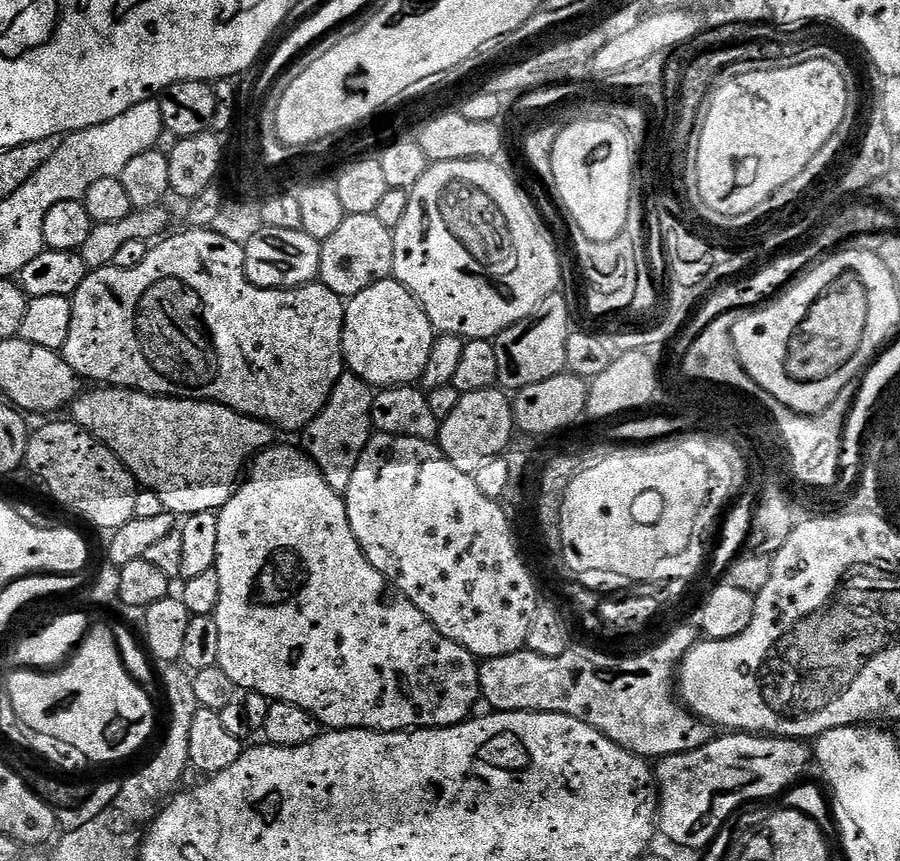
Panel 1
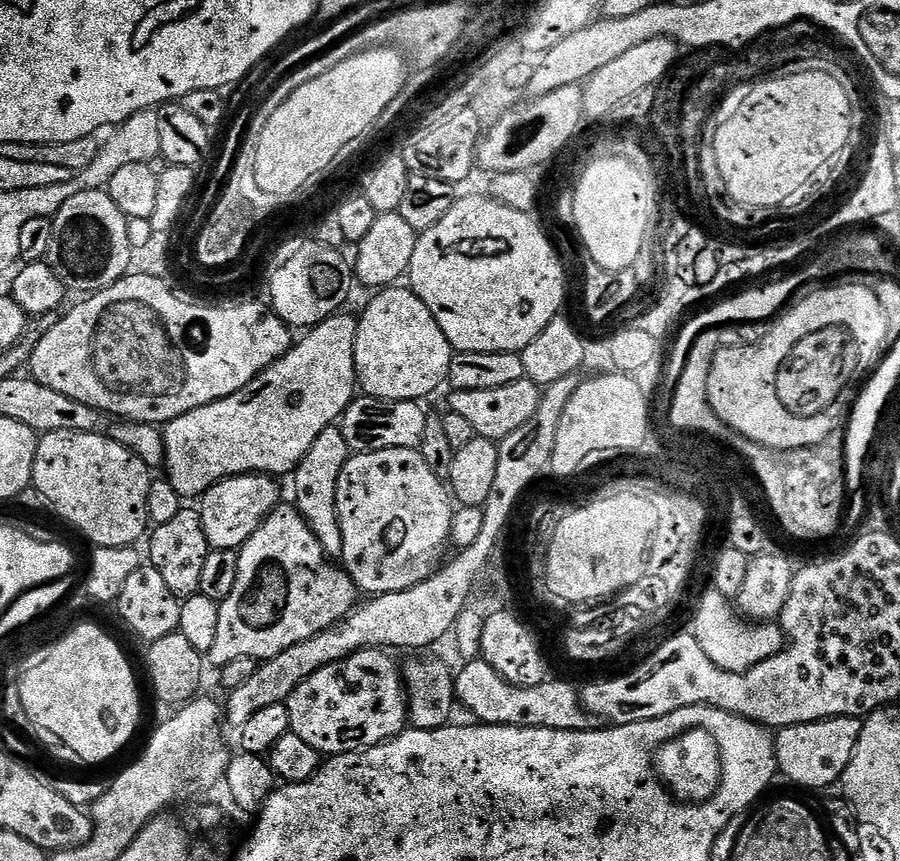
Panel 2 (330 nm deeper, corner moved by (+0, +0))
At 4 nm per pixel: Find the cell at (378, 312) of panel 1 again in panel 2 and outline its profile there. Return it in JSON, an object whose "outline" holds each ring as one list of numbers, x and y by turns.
{"outline":[[393,286,373,296,356,322,354,362,359,391,379,400,423,401,423,396,447,381,454,355,452,343,411,287]]}

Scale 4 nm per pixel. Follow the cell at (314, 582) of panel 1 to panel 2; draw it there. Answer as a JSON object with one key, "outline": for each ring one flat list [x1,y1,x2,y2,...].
{"outline":[[281,503,271,514,254,530,254,534,238,549,240,557,238,558,238,578,234,581,234,590,225,600,219,601,220,613,218,614,218,634,214,637,214,646,206,653,207,659,214,662,213,665,219,666,226,662,234,662,234,658,254,658,258,662,263,662,282,654,282,650,290,650,290,646,298,646,298,642,306,642,306,638,314,638,322,630,334,626,340,620,345,620,356,607,358,603,358,589,353,580,348,577,343,567,336,568,333,561,322,550,318,538,314,538,314,530,302,518,302,514,291,503]]}

